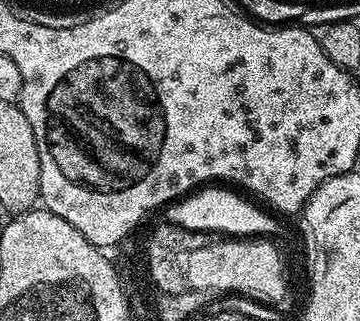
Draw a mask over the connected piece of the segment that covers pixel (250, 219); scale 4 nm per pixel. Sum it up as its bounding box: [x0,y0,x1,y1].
[165,186,278,237]

